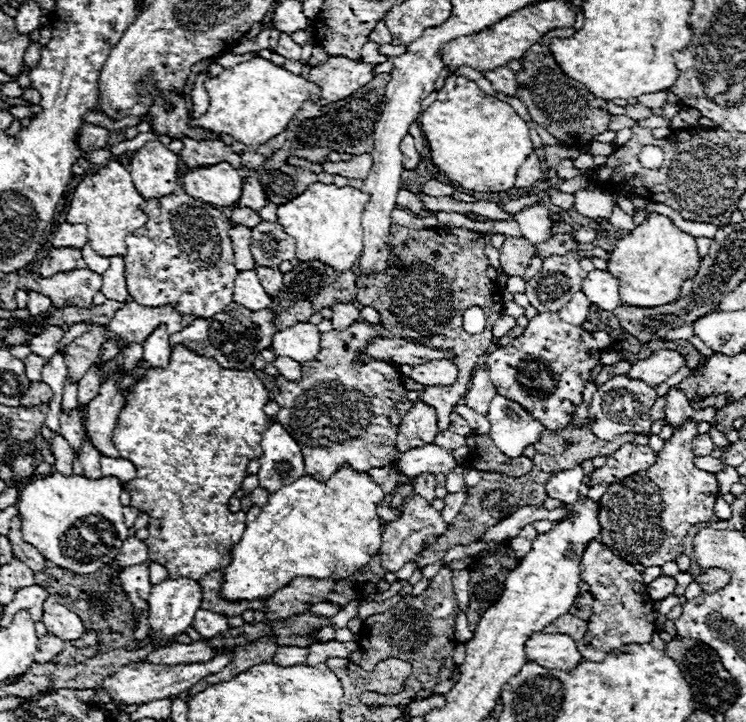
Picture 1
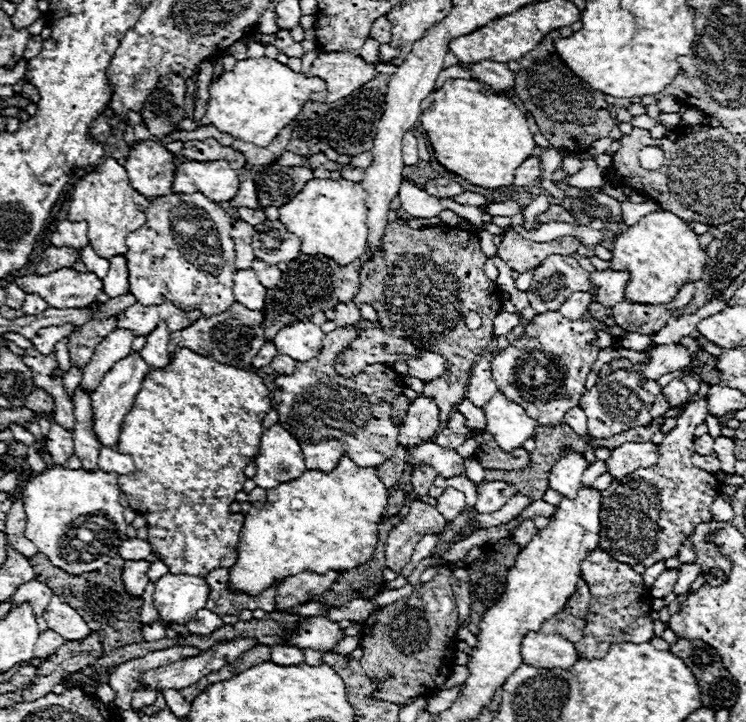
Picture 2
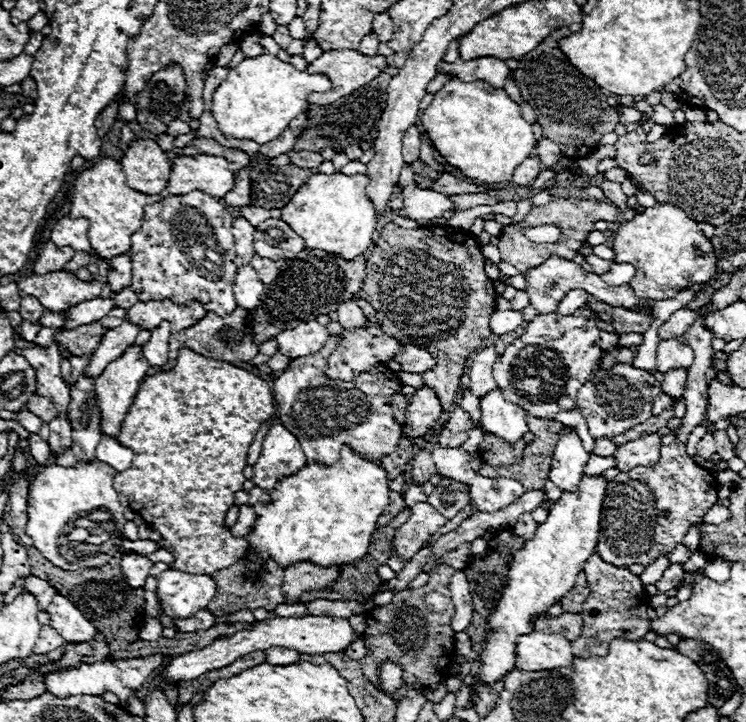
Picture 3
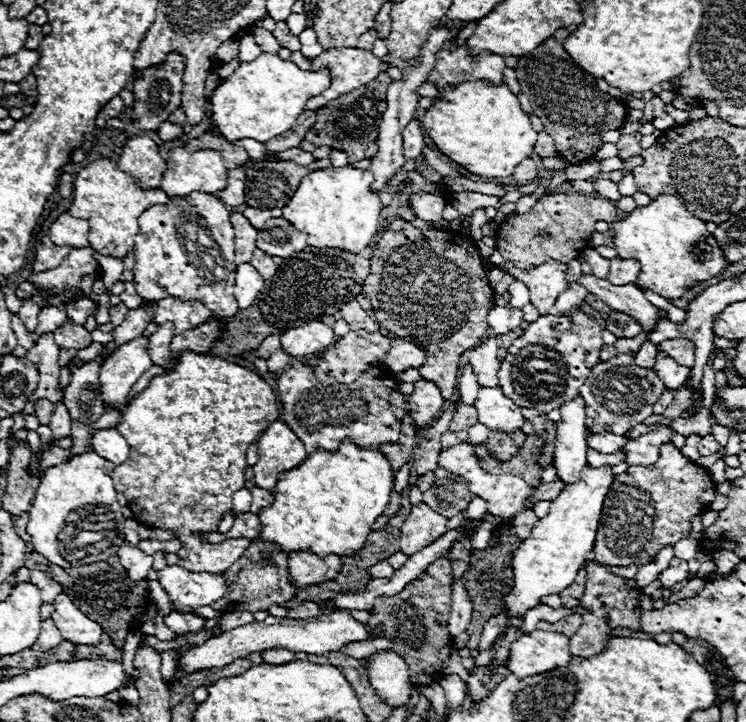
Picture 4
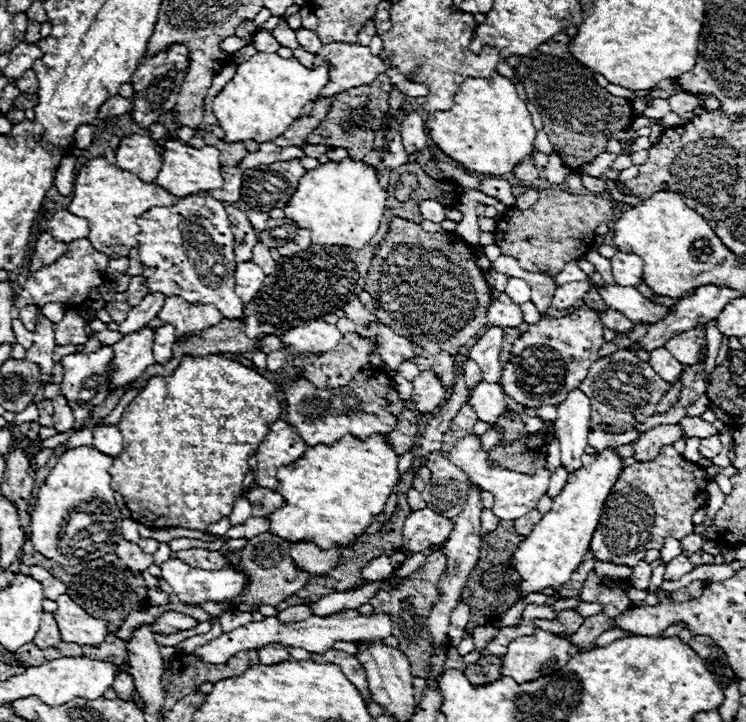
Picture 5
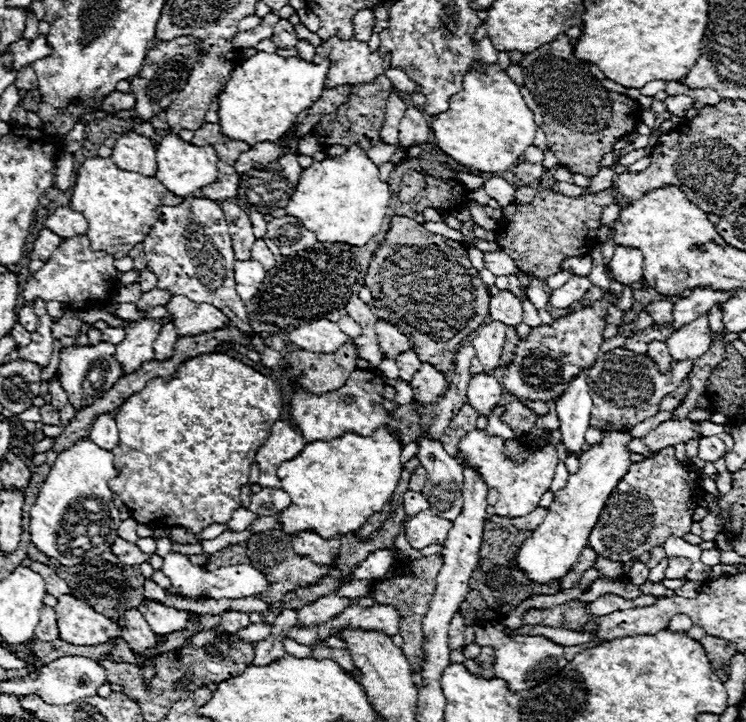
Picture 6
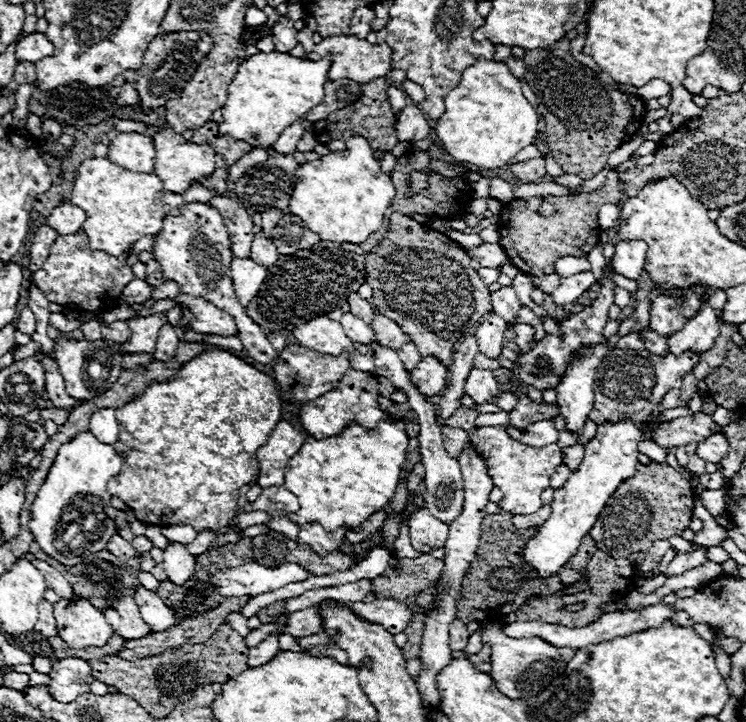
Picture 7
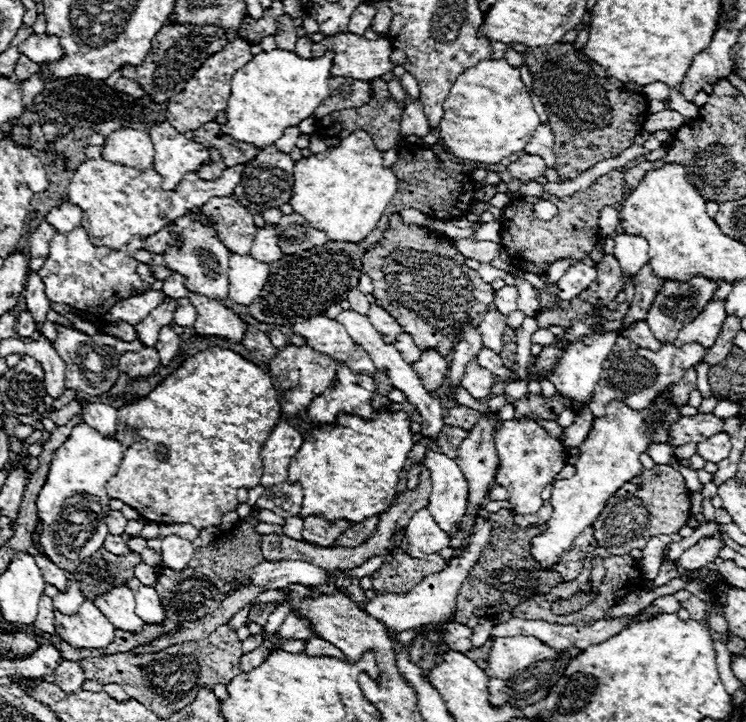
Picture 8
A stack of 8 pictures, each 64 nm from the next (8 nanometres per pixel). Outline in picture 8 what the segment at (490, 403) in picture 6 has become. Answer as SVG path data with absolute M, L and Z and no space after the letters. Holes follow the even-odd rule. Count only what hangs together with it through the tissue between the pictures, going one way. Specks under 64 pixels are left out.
M476 356L466 364L466 370L464 370L464 376L462 376L462 386L468 390L470 396L474 396L476 400L482 400L482 398L488 398L490 392L492 392L492 386L494 386L494 374L486 368L482 368L478 362L476 362Z

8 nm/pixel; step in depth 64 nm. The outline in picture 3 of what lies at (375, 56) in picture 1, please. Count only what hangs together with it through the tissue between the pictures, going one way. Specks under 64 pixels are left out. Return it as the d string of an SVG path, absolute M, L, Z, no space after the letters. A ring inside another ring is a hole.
M370 32L370 34L366 34L366 36L362 38L358 50L360 50L360 52L366 52L366 56L374 56L374 54L376 54L376 50L378 50L378 40L376 40L374 32Z

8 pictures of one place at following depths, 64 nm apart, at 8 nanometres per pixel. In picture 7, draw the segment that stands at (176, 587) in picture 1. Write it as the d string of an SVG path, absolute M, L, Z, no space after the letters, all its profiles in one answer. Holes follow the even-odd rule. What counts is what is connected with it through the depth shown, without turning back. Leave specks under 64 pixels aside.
M168 542L162 566L166 568L168 578L178 586L182 586L194 574L194 558L182 542ZM252 562L250 566L238 566L226 572L218 572L214 576L214 584L218 584L218 592L222 596L258 596L262 592L270 592L282 588L290 582L302 582L310 578L310 572L300 564L280 564L276 568Z

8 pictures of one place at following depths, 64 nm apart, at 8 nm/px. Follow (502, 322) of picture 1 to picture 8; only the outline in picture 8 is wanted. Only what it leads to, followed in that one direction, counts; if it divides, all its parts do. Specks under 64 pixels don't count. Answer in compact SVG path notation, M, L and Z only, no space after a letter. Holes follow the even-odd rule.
M504 286L494 292L494 306L502 314L510 314L516 310L516 298L518 298L518 288L516 286Z

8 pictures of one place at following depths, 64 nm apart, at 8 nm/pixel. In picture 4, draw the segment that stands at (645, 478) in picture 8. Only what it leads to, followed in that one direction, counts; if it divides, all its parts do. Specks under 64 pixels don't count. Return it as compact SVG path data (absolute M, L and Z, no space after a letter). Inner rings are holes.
M672 442L662 444L656 464L646 468L630 466L614 478L594 540L594 560L610 566L648 564L662 546L690 536L692 516L702 514L714 500L714 494L716 488L706 468L682 456Z

